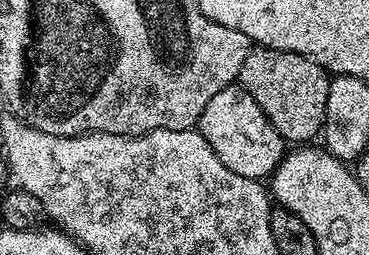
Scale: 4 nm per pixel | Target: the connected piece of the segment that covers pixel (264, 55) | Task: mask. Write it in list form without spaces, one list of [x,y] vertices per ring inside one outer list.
[[[253,47],[247,59],[243,59],[239,84],[263,107],[263,115],[271,119],[286,143],[309,143],[324,130],[330,80],[327,70],[310,57],[282,49]]]

